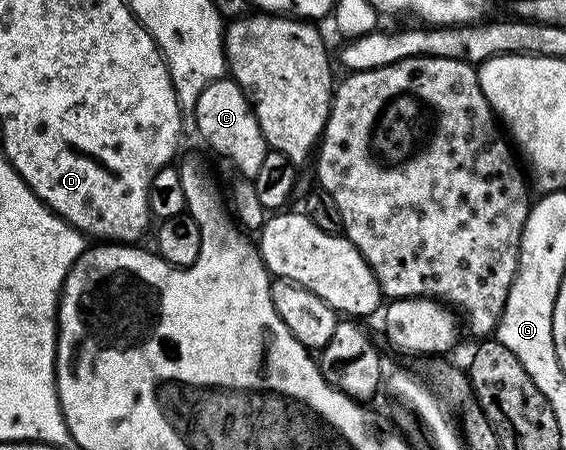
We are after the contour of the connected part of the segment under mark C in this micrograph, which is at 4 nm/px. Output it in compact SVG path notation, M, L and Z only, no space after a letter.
M224 75L221 80L209 83L205 91L201 91L201 96L197 99L197 127L199 137L211 149L216 149L225 160L231 161L231 165L236 169L238 176L243 179L253 179L257 171L261 168L261 162L269 152L265 135L261 135L261 127L245 91L236 81L232 81L230 76Z

